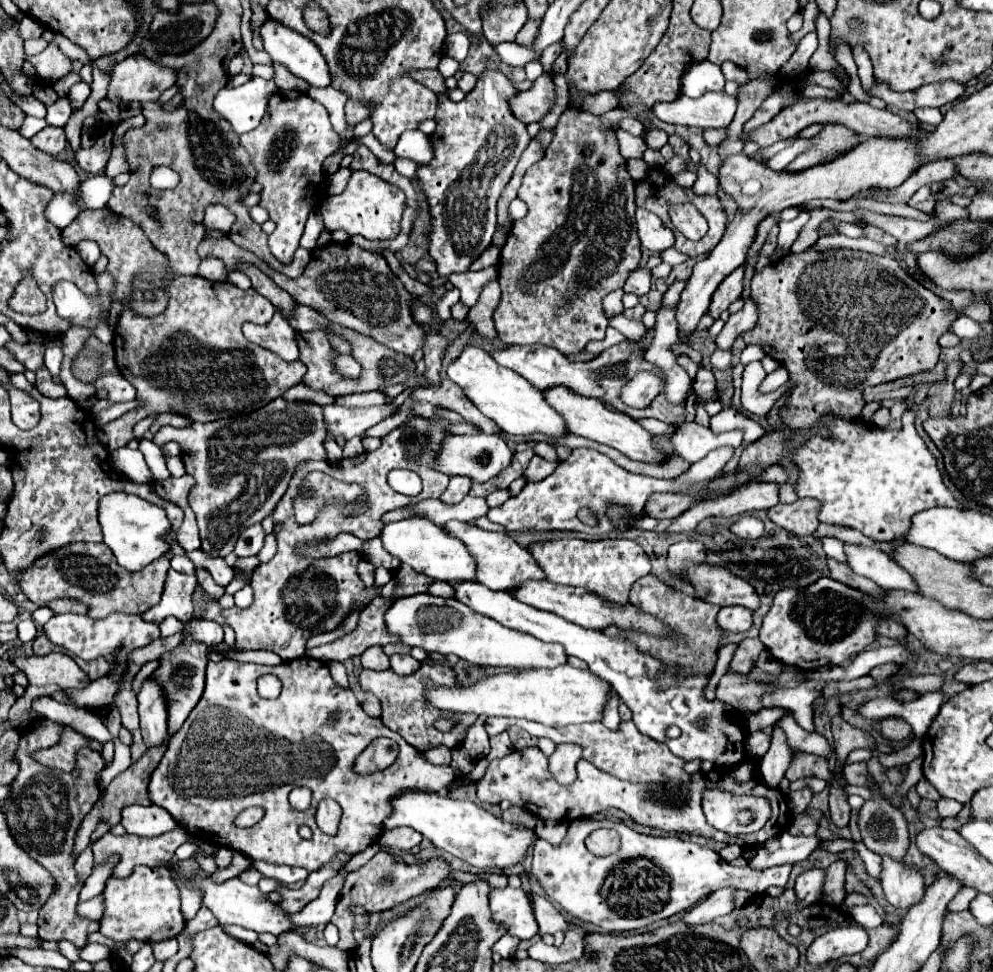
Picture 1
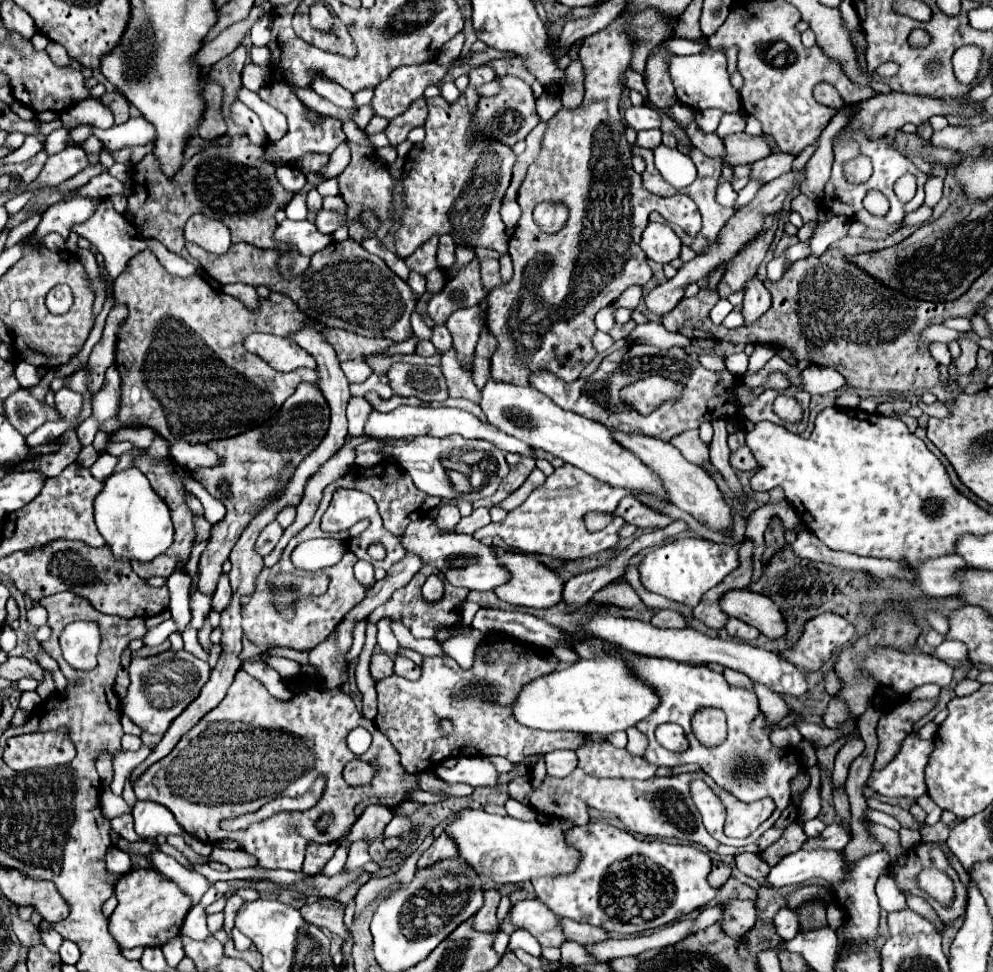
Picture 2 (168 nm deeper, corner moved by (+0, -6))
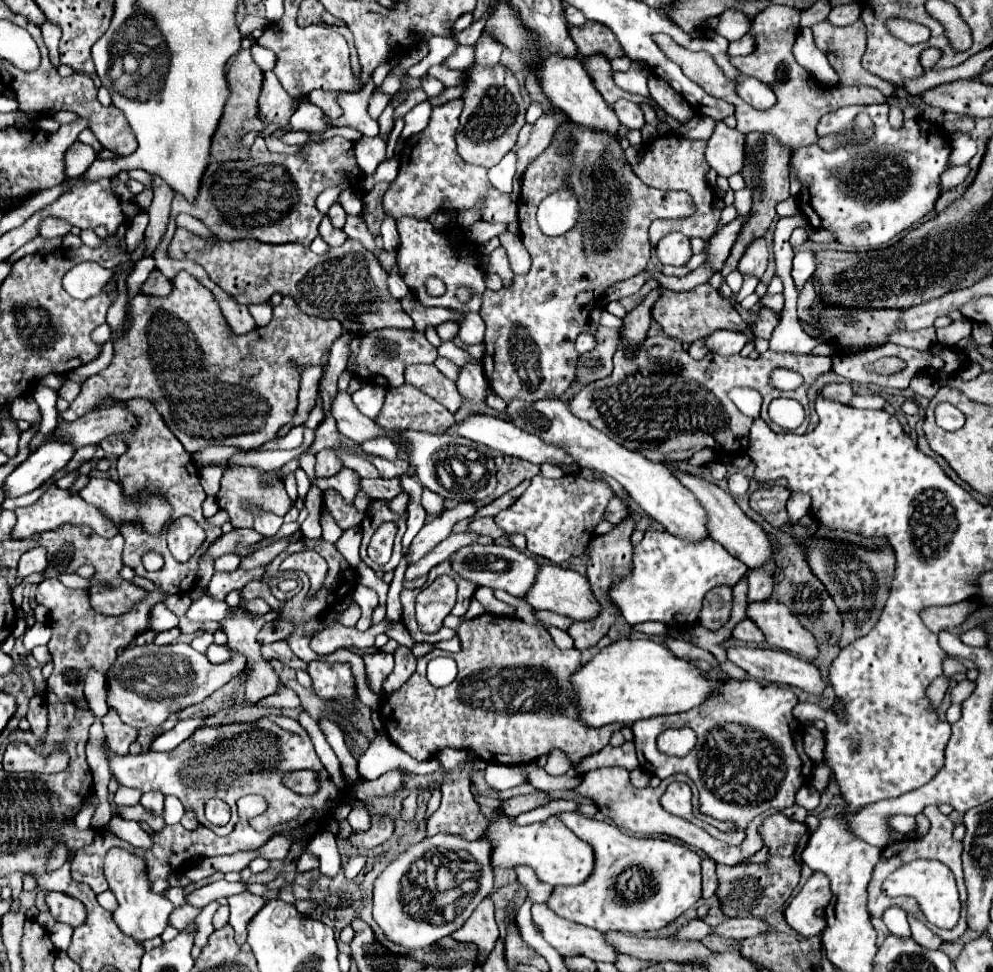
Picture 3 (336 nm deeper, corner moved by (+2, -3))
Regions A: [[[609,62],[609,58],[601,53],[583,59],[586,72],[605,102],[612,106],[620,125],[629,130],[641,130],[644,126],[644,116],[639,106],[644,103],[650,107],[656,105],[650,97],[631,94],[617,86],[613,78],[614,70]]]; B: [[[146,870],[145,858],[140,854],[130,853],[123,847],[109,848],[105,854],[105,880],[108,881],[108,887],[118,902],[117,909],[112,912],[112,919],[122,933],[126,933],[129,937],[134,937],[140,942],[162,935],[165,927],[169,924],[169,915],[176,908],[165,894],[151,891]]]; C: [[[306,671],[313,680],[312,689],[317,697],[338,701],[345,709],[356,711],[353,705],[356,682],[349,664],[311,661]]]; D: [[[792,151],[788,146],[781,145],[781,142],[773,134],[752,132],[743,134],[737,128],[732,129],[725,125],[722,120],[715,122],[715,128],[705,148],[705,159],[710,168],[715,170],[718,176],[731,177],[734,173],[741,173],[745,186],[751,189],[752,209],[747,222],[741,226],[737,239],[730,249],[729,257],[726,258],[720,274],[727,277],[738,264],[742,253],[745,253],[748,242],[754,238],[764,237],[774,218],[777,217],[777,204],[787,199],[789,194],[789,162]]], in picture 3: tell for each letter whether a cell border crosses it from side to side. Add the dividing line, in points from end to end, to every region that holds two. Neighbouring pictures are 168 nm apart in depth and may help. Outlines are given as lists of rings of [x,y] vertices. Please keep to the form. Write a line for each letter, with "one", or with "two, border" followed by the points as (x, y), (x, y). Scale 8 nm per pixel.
A: two, border (611, 105), (620, 98), (631, 100), (639, 105)
B: one
C: one
D: two, border (745, 134), (744, 159), (740, 171)

